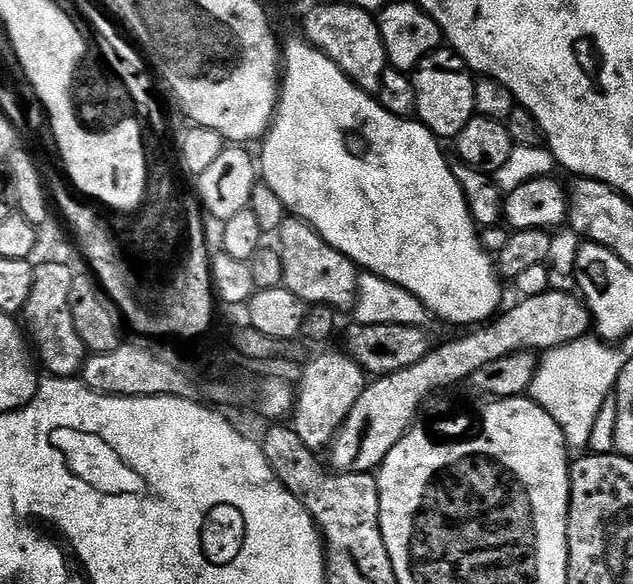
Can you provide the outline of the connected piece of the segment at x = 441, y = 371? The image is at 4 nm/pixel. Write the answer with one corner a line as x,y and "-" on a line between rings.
551,288
545,294
521,298
518,306
511,307
509,311
506,309
488,324
472,332
462,333
465,334
462,338
453,338
442,346
434,345
429,354
419,360
419,364
411,364
411,368
403,368
403,372
382,374
370,381
363,396
355,400
351,416
347,416
337,437
333,439
327,454
333,461
332,469
339,474
368,474
376,471
385,457
398,449
401,439
408,435
409,427
414,425
416,418
413,417
417,409
421,405
424,407
438,392
457,388
460,382
468,383
474,372
483,368
483,364
503,360
503,356
508,354
554,350
586,337
591,330
589,308
576,293
573,294
564,294
557,288

